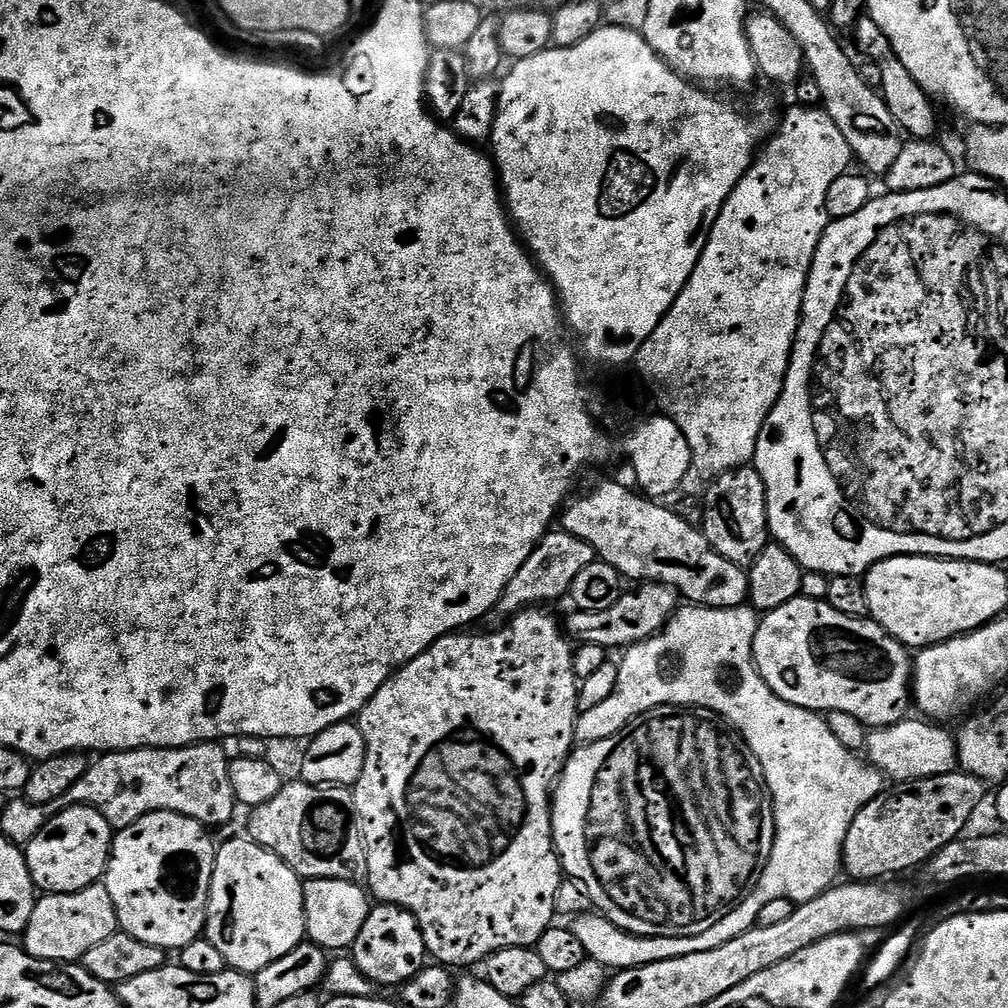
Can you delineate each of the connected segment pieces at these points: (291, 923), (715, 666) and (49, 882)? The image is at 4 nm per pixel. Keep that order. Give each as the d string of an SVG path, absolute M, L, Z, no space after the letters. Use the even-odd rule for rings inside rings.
M243 839L228 840L217 847L206 939L218 946L229 969L255 974L305 943L304 886L285 860L255 840Z
M748 606L739 608L681 607L676 615L664 625L662 632L657 632L649 640L633 644L623 653L624 661L619 661L618 664L618 682L614 686L614 694L610 694L606 702L594 706L594 710L588 710L579 717L578 724L582 729L583 743L593 744L623 730L629 720L638 718L655 708L663 708L666 704L705 708L711 712L717 712L721 720L740 733L740 737L748 744L748 749L758 758L764 771L764 780L768 784L768 793L772 796L774 826L776 827L774 846L770 850L770 858L764 861L760 881L747 896L743 897L720 919L718 926L710 926L710 930L702 934L634 936L632 933L622 931L616 924L610 923L608 919L596 912L582 914L573 922L571 921L568 927L582 944L585 955L604 966L605 969L640 968L654 961L666 961L670 958L685 957L686 954L698 954L702 950L714 950L714 946L722 946L738 938L738 934L749 932L750 929L757 927L756 915L758 910L762 910L762 906L779 900L788 900L795 906L823 895L837 883L836 875L841 875L844 843L850 824L875 796L885 791L886 780L882 773L865 763L857 753L846 750L846 746L842 746L842 742L834 738L834 730L830 730L827 719L821 713L794 706L772 693L770 686L756 668L756 660L752 656L752 643L756 637L757 623L757 613Z
M87 804L61 807L51 822L26 845L30 878L44 894L80 892L84 888L89 888L92 884L103 881L104 873L108 871L108 857L112 854L113 839L114 829L106 822L99 808L89 808Z

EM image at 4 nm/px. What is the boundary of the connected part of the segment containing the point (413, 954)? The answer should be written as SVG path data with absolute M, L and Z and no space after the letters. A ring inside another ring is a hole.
M377 903L368 913L366 926L362 926L358 938L352 943L350 959L356 963L369 984L399 989L426 967L429 955L414 914L396 904Z

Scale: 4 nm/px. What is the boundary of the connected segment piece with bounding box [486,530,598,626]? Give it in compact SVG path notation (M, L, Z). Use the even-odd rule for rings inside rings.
M563 530L549 531L547 536L542 537L536 549L522 562L522 570L510 578L502 598L488 613L486 620L489 625L500 626L524 611L525 608L534 608L537 606L552 606L555 600L560 600L563 596L567 597L574 586L574 578L586 570L586 566L597 563L596 552L582 538Z

